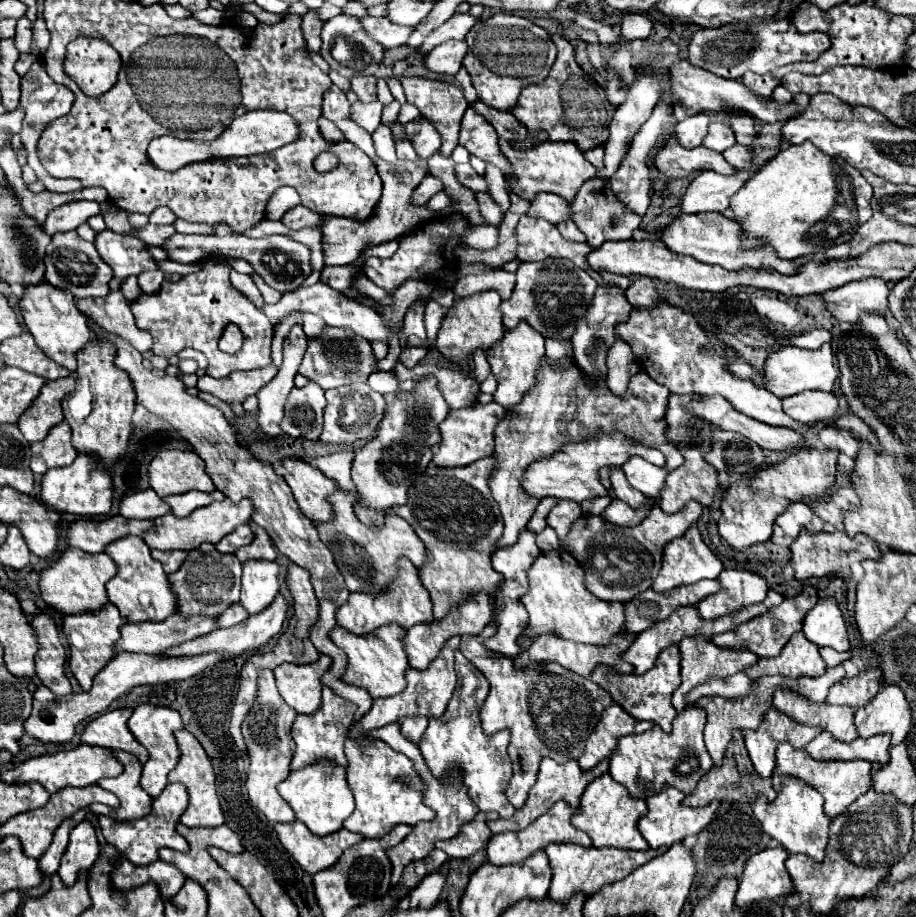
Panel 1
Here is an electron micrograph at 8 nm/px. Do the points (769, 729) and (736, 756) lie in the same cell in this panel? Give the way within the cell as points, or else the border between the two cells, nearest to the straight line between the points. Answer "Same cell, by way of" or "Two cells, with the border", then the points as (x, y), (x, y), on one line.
Two cells, with the border (742, 730), (746, 750), (750, 755), (750, 760), (754, 765), (754, 770), (756, 770), (760, 778), (771, 778)

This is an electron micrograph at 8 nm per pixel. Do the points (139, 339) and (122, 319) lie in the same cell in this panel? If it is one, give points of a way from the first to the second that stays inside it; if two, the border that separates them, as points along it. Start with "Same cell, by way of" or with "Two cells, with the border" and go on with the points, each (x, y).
Same cell, by way of (126, 330)

